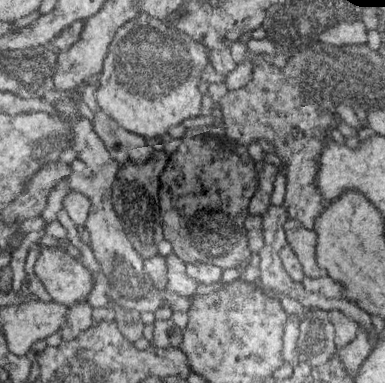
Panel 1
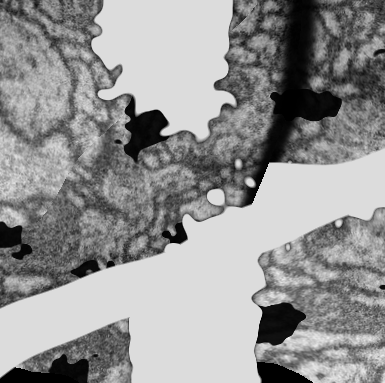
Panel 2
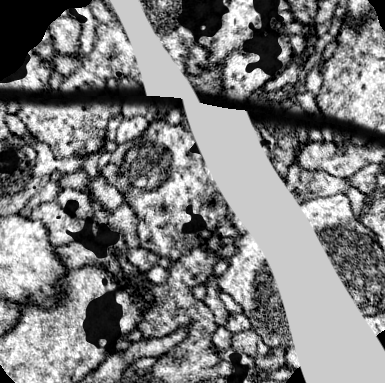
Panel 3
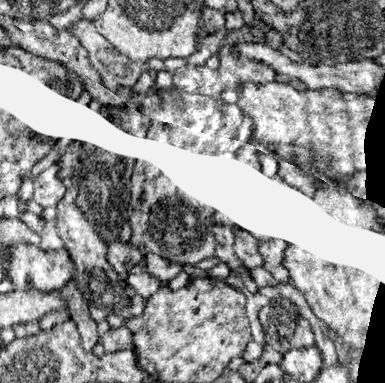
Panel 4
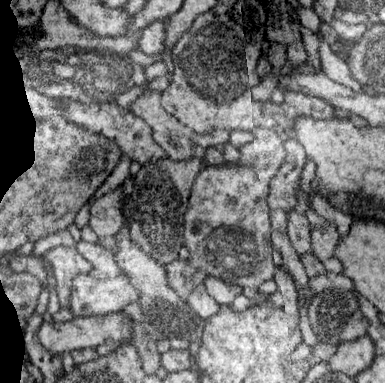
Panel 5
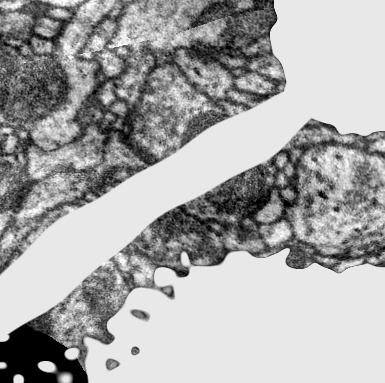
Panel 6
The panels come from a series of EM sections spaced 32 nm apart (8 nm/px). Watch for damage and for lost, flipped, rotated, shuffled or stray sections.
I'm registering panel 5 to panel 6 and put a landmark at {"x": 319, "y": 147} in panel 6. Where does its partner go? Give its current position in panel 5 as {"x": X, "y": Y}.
{"x": 288, "y": 280}

